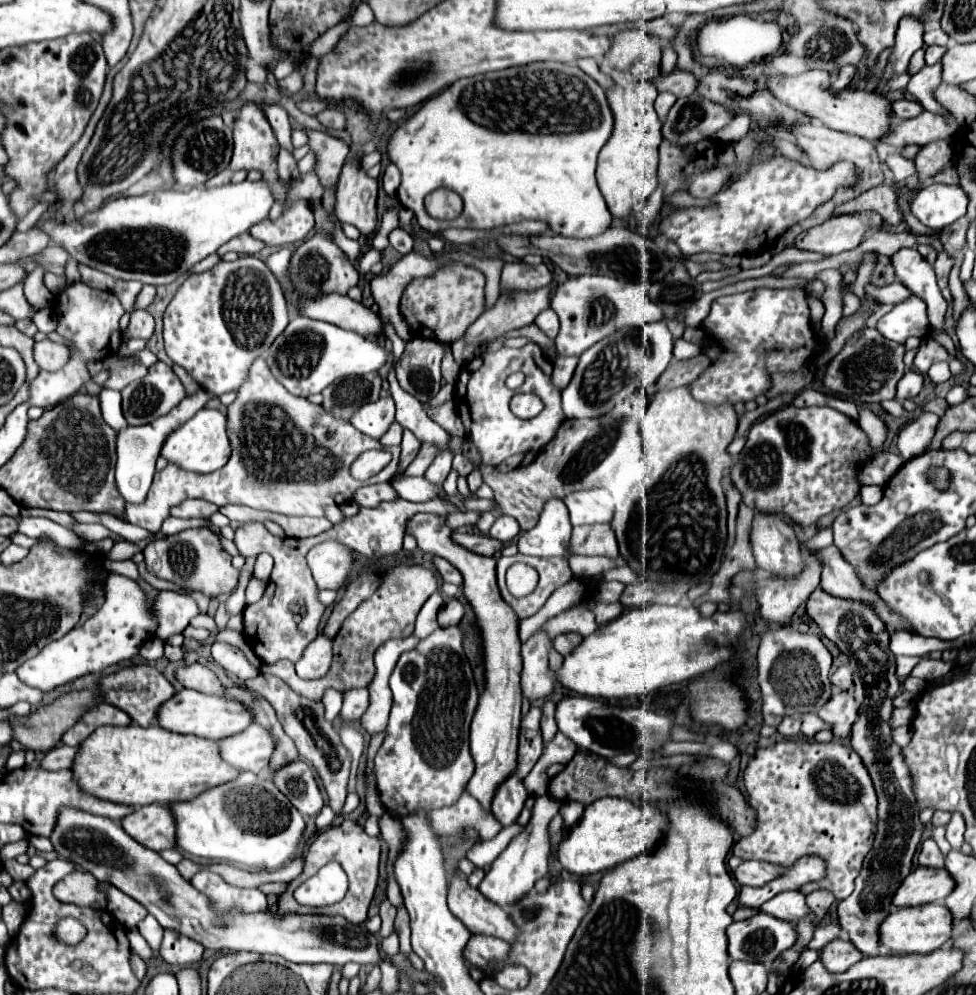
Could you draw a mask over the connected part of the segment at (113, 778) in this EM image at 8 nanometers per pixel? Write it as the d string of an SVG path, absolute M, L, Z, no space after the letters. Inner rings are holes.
M132 723L128 727L96 729L96 733L92 733L92 737L88 737L80 745L80 751L76 757L76 781L86 793L96 795L100 799L114 801L114 803L134 805L134 807L152 805L152 803L168 805L168 803L176 803L176 801L190 801L216 785L234 781L238 775L240 775L240 771L232 769L232 765L228 765L220 757L218 741L210 741L210 739L196 737L196 735L172 733L160 725L152 725L152 727L144 729L136 723Z

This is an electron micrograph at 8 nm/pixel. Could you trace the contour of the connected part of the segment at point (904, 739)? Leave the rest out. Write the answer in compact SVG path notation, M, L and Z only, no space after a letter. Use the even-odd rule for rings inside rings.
M908 725L896 727L896 729L892 731L892 737L894 737L894 741L896 741L900 747L904 747L904 745L908 745L908 741L910 741L910 737L912 737L912 731L910 731Z

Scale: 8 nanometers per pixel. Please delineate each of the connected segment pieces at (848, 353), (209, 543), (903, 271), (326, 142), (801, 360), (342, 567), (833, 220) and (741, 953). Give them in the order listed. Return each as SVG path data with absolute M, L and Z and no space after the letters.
M864 327L862 331L854 333L844 349L830 361L822 383L828 391L854 401L854 403L878 403L884 399L896 397L896 385L904 377L904 353L906 347L896 341L888 341L886 337L880 337L880 331Z
M186 529L170 537L152 539L142 553L144 563L152 575L158 575L160 579L172 581L180 587L202 591L208 597L214 597L218 593L230 593L240 577L240 571L234 569L230 563L232 557L222 549L218 535L210 529Z
M914 247L898 249L894 255L890 255L890 263L896 269L898 281L904 283L914 295L926 301L932 329L942 329L948 303L944 301L936 285L936 275L932 265Z
M312 129L304 131L308 135L310 151L316 155L314 173L318 175L320 185L324 189L334 189L338 185L340 169L348 157L350 147L342 139L336 139L324 131L312 131Z
M754 289L718 297L712 303L710 315L702 321L702 329L706 333L712 333L724 347L724 355L710 369L706 369L694 383L690 383L692 395L702 403L750 401L770 387L770 373L796 371L818 351L818 339L810 325L810 311L806 305L804 289Z
M324 541L312 547L306 559L318 589L340 589L350 581L354 551L346 545L338 541Z
M872 211L830 217L828 221L808 231L802 231L794 239L794 247L804 251L816 251L826 257L838 255L856 249L862 243L862 237L878 225L882 225L882 217Z
M758 911L754 917L750 917L746 921L732 923L728 927L726 935L728 935L728 953L730 953L732 959L758 961L758 963L764 963L764 965L770 965L778 955L782 955L786 949L790 949L798 939L796 923L776 919L776 917L772 917L768 913L762 913L762 911Z

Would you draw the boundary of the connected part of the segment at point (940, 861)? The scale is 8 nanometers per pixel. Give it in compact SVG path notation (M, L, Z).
M926 839L922 843L918 863L924 865L924 867L942 867L944 865L944 855L940 853L940 849L938 849L934 839Z

